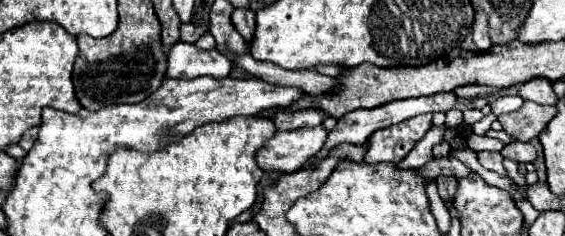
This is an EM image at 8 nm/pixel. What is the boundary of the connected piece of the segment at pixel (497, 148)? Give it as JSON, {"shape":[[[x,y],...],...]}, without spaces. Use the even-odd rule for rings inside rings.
{"shape":[[[474,133],[467,136],[466,143],[467,146],[475,152],[500,152],[505,146],[505,144],[498,139],[479,136]]]}

